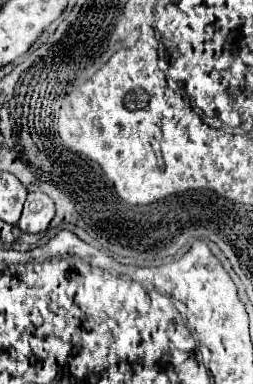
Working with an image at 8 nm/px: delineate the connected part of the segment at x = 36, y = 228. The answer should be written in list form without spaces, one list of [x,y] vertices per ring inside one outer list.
[[[42,191],[28,193],[22,217],[18,221],[18,229],[22,229],[24,233],[30,233],[30,235],[44,233],[50,227],[52,219],[54,219],[52,199]]]

